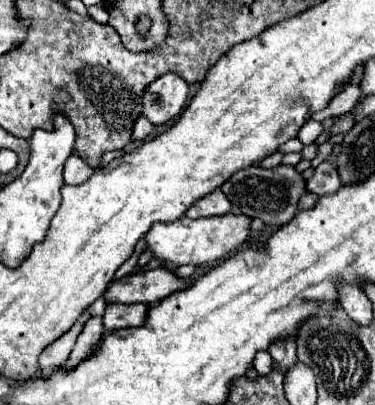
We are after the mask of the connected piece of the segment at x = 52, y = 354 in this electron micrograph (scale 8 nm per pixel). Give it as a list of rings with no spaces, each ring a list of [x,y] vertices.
[[[84,311],[69,332],[65,332],[59,340],[55,340],[51,346],[47,346],[43,350],[43,354],[39,356],[39,366],[41,366],[39,374],[51,374],[57,366],[61,366],[69,358],[69,354],[71,354],[71,350],[75,346],[77,336],[81,334],[83,325],[90,317],[90,314]]]

